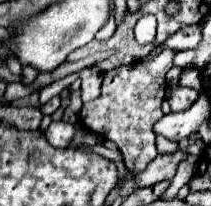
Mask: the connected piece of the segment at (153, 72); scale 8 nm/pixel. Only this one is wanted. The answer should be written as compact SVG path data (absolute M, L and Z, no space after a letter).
M167 50L159 54L151 64L119 66L105 72L101 96L93 102L83 104L81 108L79 118L85 128L107 140L113 140L119 146L127 168L133 172L143 172L157 156L157 134L153 132L153 124L163 116L161 102L165 98L167 88L165 74L169 72L169 68L173 68L173 54L175 52Z

